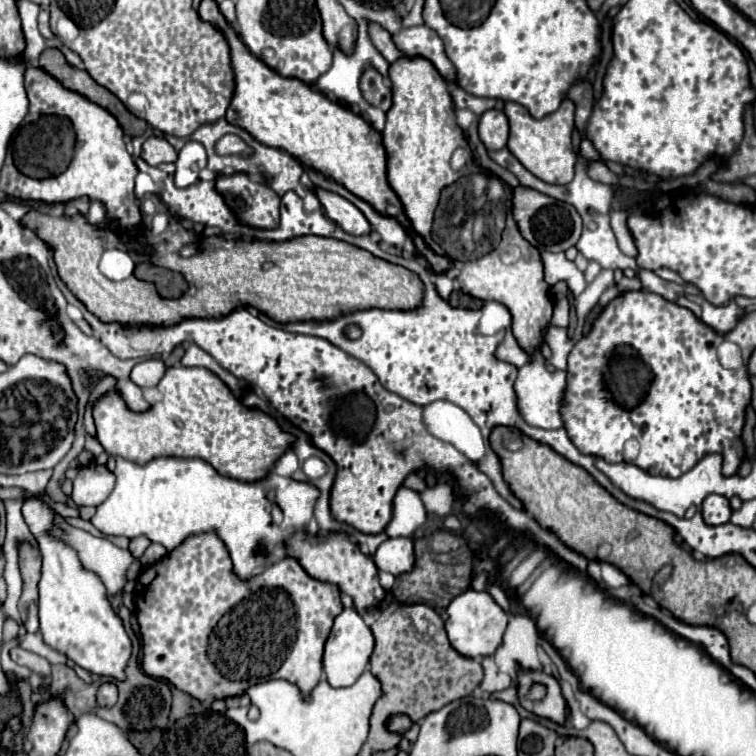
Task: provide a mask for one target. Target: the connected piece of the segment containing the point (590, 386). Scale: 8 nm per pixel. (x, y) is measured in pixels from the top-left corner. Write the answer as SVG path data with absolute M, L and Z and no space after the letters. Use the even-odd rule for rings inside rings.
M625 291L599 313L593 321L591 331L573 345L567 357L567 389L561 399L561 419L563 427L573 439L573 445L585 453L601 457L609 463L623 461L623 445L627 439L635 437L641 443L641 451L637 457L637 465L653 475L683 475L701 459L701 455L719 453L723 455L725 475L731 477L737 473L743 457L745 445L741 439L741 429L745 423L745 407L751 401L751 383L747 369L723 369L717 359L717 347L723 343L721 333L707 327L701 319L693 315L687 307L681 307L673 301L663 299L657 293L649 291ZM617 345L631 345L639 351L641 359L653 371L653 383L645 403L635 407L633 411L625 411L611 401L609 391L601 383L601 367L609 361L611 351Z

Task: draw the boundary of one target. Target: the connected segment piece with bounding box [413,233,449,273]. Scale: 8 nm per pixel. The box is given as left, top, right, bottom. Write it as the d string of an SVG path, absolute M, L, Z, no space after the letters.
M413 233L413 241L415 241L417 251L429 261L429 265L431 265L437 273L447 271L447 267L449 267L449 259L447 259L447 257L441 257L441 255L437 255L435 251L431 251L431 249L425 245L425 241L423 241L419 235L415 235L415 233Z

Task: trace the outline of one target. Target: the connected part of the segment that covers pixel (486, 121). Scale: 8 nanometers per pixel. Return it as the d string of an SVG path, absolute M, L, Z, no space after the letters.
M485 111L479 117L479 139L487 151L499 151L507 145L509 123L503 111Z

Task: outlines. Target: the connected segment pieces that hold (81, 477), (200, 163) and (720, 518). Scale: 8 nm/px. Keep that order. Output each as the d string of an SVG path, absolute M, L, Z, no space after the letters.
M87 465L81 467L73 479L73 501L83 505L99 505L113 491L115 475L105 465Z
M187 141L183 149L179 151L179 157L175 161L175 185L177 187L189 187L199 181L199 171L207 165L205 147L199 141Z
M709 495L709 497L703 501L701 511L703 511L705 523L709 523L709 525L723 525L723 523L727 523L729 517L731 517L729 499L723 497L723 495Z

